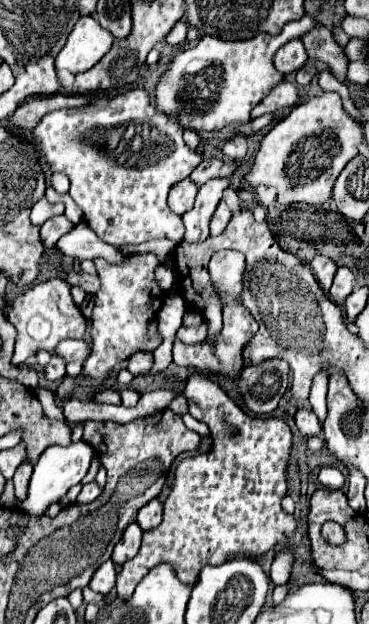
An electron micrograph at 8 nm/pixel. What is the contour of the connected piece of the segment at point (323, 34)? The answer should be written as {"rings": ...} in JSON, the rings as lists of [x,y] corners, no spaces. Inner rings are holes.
{"rings":[[[317,22],[317,26],[309,34],[303,36],[303,44],[305,44],[305,50],[311,58],[323,60],[335,72],[337,80],[349,84],[347,82],[349,58],[347,58],[345,50],[333,40],[333,34],[325,24]]]}

